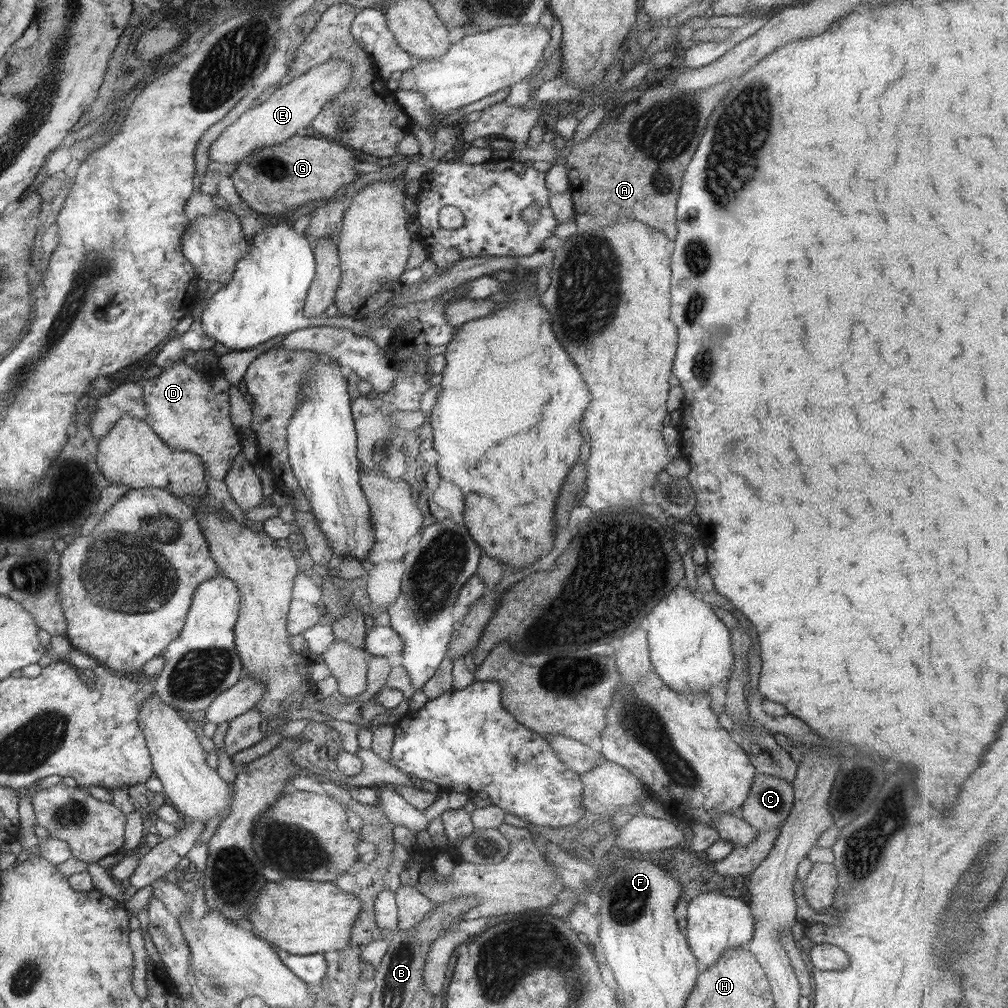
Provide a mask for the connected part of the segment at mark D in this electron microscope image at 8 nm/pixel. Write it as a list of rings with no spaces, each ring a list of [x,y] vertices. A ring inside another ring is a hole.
[[[178,361],[162,373],[143,381],[143,398],[148,426],[173,450],[190,451],[200,456],[205,470],[216,480],[224,480],[234,459],[242,451],[241,437],[230,417],[226,380],[217,375],[204,376],[192,365]]]

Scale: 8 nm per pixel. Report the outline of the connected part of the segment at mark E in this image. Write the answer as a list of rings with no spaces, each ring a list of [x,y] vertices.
[[[328,59],[280,86],[260,106],[248,109],[220,134],[210,147],[209,159],[219,164],[237,164],[254,150],[274,146],[289,140],[300,129],[311,127],[311,122],[352,80],[352,65],[346,59]]]

